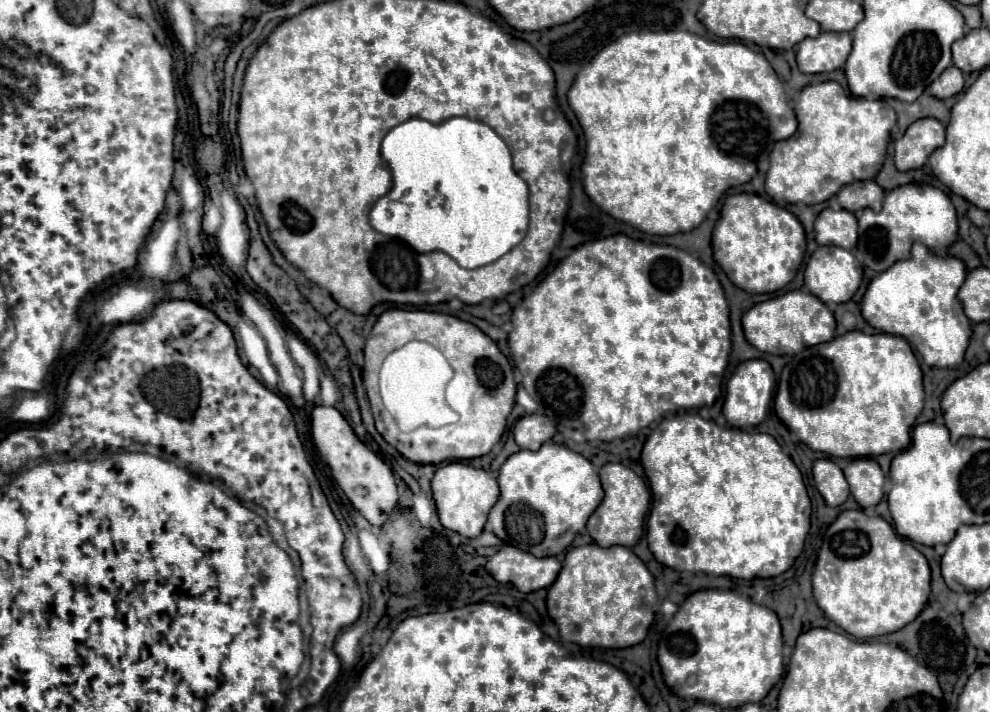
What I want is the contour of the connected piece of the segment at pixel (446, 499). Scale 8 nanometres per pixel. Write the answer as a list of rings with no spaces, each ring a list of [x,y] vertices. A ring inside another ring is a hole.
[[[456,461],[436,469],[432,479],[432,495],[436,501],[440,523],[446,529],[452,529],[462,537],[478,537],[484,529],[488,511],[492,509],[492,505],[500,495],[500,489],[496,479],[492,479],[484,469]]]

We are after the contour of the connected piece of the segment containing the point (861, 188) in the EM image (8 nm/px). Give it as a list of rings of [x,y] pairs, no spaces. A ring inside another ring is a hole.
[[[876,181],[852,183],[848,187],[842,187],[838,193],[838,203],[852,213],[860,209],[880,211],[882,201],[884,201],[884,189]]]

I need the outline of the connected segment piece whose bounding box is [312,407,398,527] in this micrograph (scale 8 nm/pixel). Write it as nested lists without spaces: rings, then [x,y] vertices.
[[[314,407],[312,409],[312,439],[320,451],[320,455],[330,465],[332,477],[340,485],[340,489],[346,493],[346,497],[352,501],[352,505],[376,527],[380,527],[392,509],[396,507],[398,493],[396,493],[396,481],[392,475],[392,469],[374,455],[352,431],[344,415],[334,407]]]

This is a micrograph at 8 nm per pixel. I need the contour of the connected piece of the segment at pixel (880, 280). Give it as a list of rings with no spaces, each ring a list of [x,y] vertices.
[[[916,243],[912,247],[912,259],[894,263],[888,271],[876,275],[862,299],[862,317],[878,331],[900,335],[908,339],[908,343],[916,347],[916,351],[922,355],[924,363],[930,367],[956,367],[964,359],[964,351],[968,347],[970,339],[970,323],[964,319],[964,311],[960,311],[960,303],[956,303],[956,291],[960,289],[960,283],[964,283],[966,265],[960,259],[954,257],[938,257],[928,251],[922,243]]]

